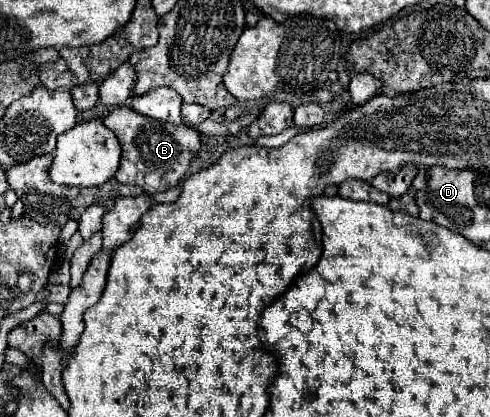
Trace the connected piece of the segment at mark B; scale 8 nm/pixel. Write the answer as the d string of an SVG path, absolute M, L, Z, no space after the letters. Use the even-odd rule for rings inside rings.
M129 106L115 108L111 114L101 118L109 130L115 132L115 136L121 142L121 166L115 174L117 182L121 184L137 184L141 186L147 194L159 194L165 192L183 180L183 176L189 170L191 158L197 154L201 142L199 142L199 132L193 130L191 126L175 126L169 122L159 122L153 118L147 118L139 112L135 112ZM153 174L157 176L157 182L153 182Z

